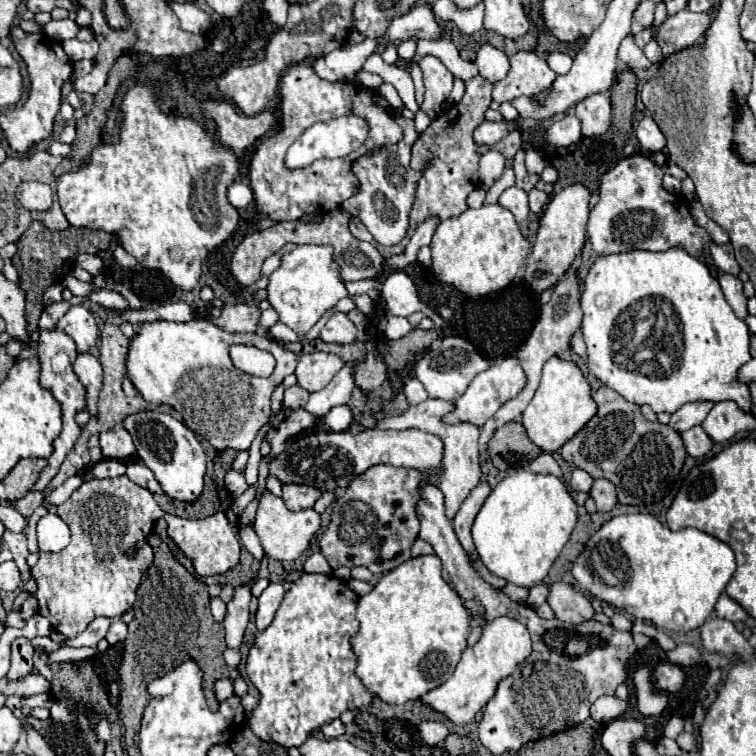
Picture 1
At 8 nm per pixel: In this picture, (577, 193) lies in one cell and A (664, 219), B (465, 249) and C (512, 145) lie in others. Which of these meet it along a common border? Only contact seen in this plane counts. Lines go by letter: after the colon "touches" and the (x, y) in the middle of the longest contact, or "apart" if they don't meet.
A: touches (586, 224)
B: touches (527, 256)
C: apart

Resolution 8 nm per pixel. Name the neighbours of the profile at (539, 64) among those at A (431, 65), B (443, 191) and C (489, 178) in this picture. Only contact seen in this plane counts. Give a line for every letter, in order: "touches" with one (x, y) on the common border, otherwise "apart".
A: apart
B: touches (491, 93)
C: apart

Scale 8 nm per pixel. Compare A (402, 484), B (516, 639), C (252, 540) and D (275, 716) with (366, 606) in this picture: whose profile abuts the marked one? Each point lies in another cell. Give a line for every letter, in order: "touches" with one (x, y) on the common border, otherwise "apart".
A: touches (397, 566)
B: touches (448, 677)
C: apart
D: touches (355, 654)

